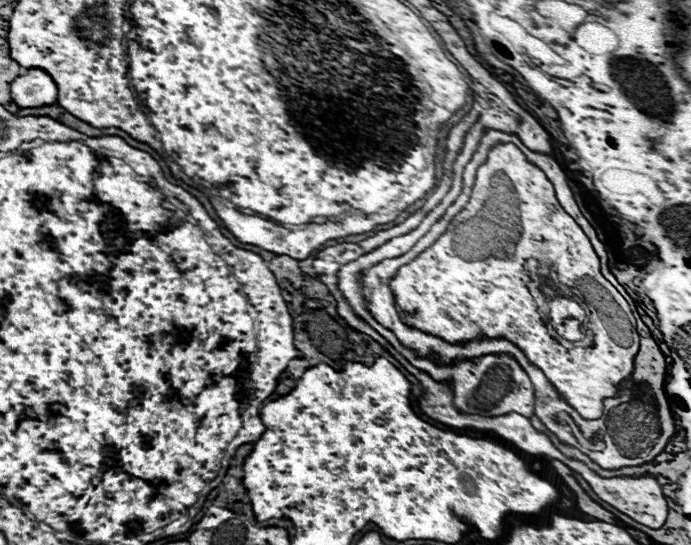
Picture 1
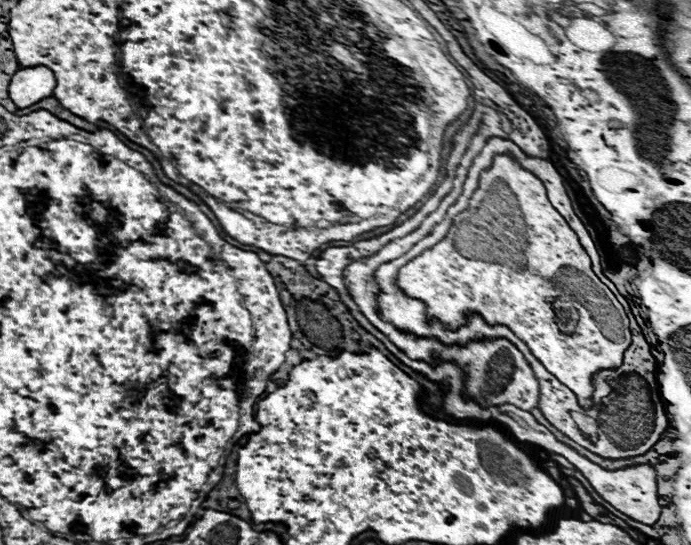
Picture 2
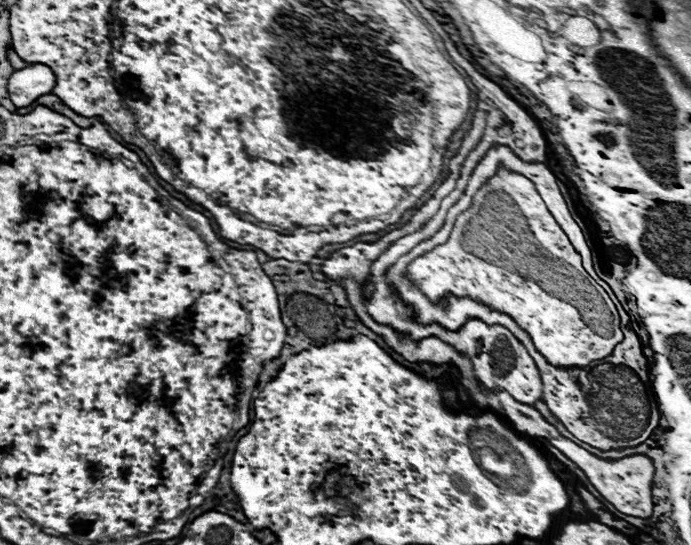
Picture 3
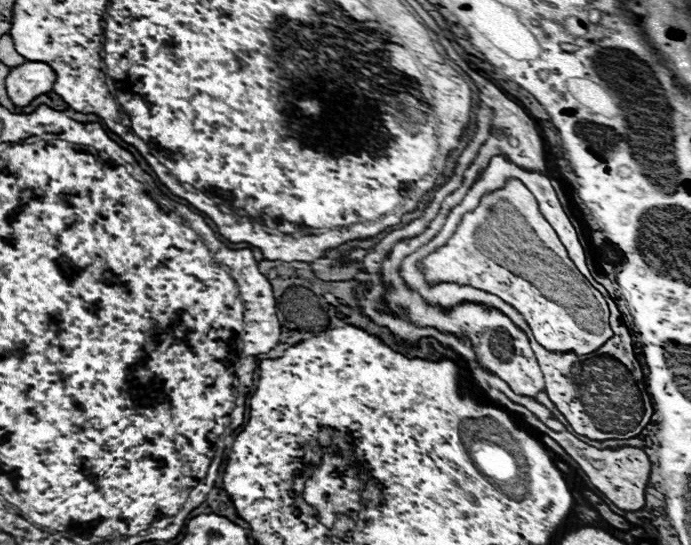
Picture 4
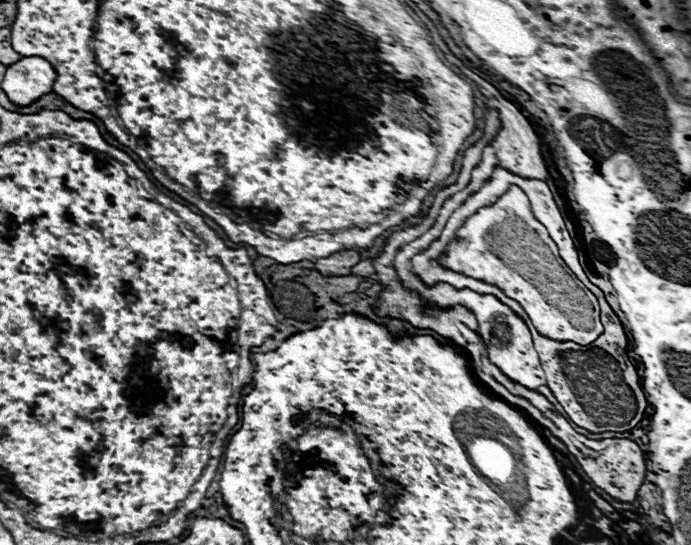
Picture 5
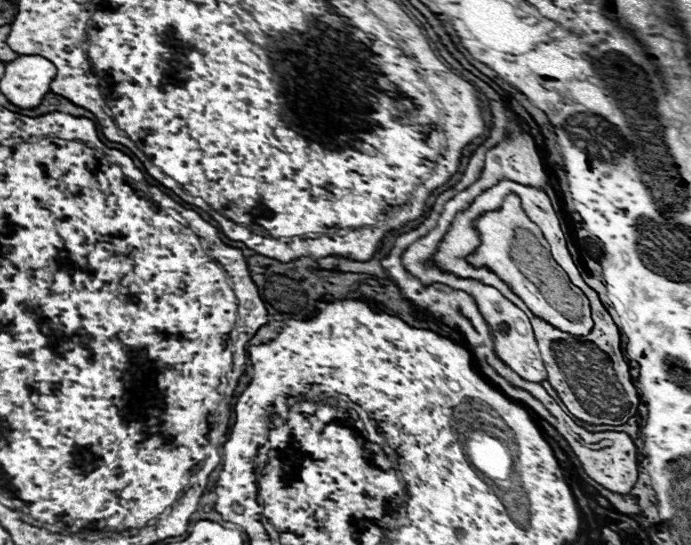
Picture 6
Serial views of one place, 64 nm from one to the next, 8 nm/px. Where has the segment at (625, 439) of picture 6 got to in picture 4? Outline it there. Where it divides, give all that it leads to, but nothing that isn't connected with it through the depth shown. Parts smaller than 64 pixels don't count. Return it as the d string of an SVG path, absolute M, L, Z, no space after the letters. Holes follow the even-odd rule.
M528 424L530 428L534 428L536 432L544 432L548 436L552 436L578 464L580 468L588 474L588 478L592 480L592 484L608 498L612 500L618 508L622 510L642 510L644 508L644 490L646 490L646 484L648 484L648 478L650 478L650 460L648 456L640 450L640 448L634 448L634 446L624 446L624 448L616 448L616 450L608 450L608 448L594 448L586 442L582 442L578 436L574 434L560 434L556 430L550 430L546 424ZM576 446L584 450L586 456L592 456L596 460L600 460L598 466L592 466L586 458L582 458L578 452L576 452Z

